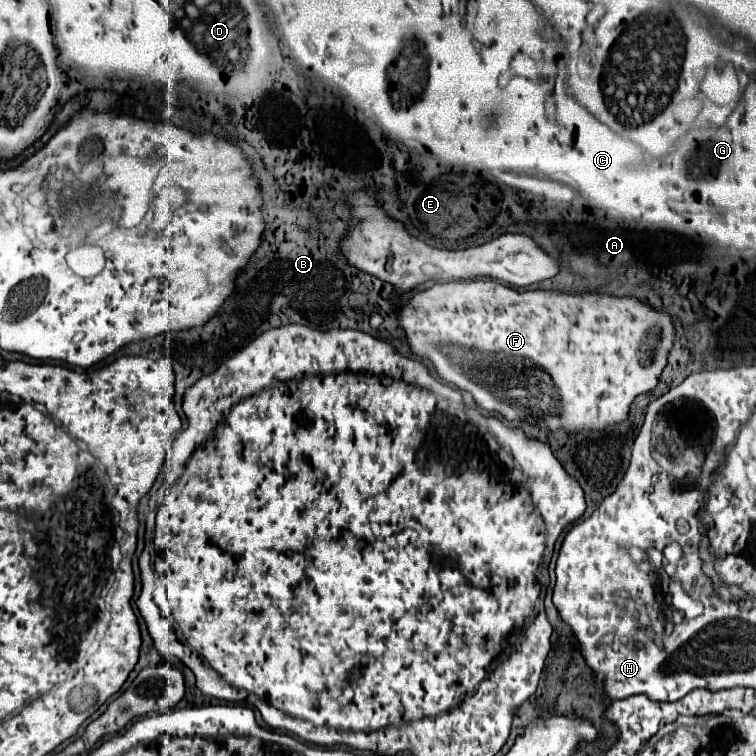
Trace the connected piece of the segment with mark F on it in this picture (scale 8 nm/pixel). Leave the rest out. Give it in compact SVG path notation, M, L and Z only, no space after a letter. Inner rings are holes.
M478 280L478 282L466 282L466 284L464 282L440 282L440 284L436 284L436 286L432 286L432 288L424 290L424 292L416 292L404 306L400 306L400 310L396 312L396 318L398 318L398 326L406 334L406 344L410 348L410 352L414 356L418 356L418 358L428 358L442 380L446 380L450 384L456 384L460 390L472 394L474 402L480 408L488 410L490 414L502 414L510 422L514 422L514 420L536 422L538 428L544 430L544 432L556 432L556 430L564 430L568 434L574 434L574 432L606 432L610 426L626 422L628 416L630 416L632 402L640 394L648 394L650 390L654 390L658 386L660 374L668 366L668 354L670 354L670 350L672 350L672 346L676 342L674 318L670 314L666 314L666 312L654 310L650 304L646 304L646 302L634 298L634 296L610 296L610 294L596 294L596 292L566 294L566 292L560 292L560 290L528 290L524 292L514 287L500 284L500 282L492 282L492 280ZM652 326L660 328L658 356L656 356L656 360L652 362L650 368L642 368L638 364L638 358L636 358L637 346L640 344L640 338Z

